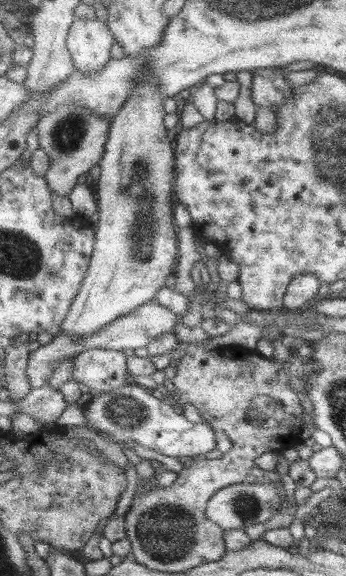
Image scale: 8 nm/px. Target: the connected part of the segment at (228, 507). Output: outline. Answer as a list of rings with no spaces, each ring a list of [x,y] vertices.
[[[281,482],[280,486],[273,483],[235,483],[215,493],[206,508],[206,517],[220,525],[222,530],[242,530],[245,526],[266,523],[274,517],[282,503],[287,503],[282,499],[285,493]]]

